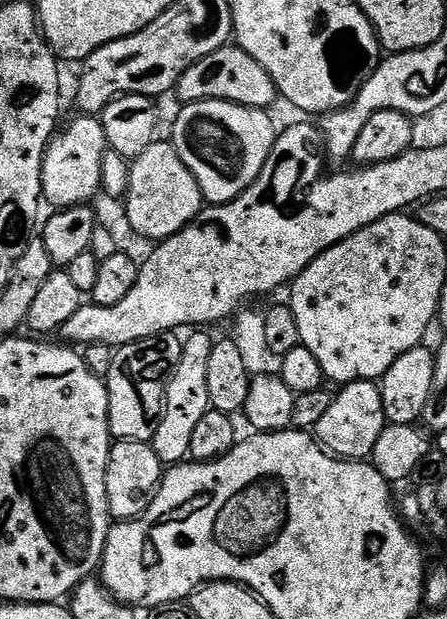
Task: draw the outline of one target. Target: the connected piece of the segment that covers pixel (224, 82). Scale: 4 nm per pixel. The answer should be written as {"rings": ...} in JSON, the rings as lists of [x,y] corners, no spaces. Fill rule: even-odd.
{"rings":[[[228,45],[217,49],[217,53],[209,53],[209,57],[201,57],[197,65],[185,69],[185,73],[179,78],[177,96],[179,103],[200,103],[203,99],[216,99],[217,101],[229,101],[237,105],[245,105],[253,109],[267,111],[279,96],[275,82],[249,53],[245,53],[237,45]]]}

